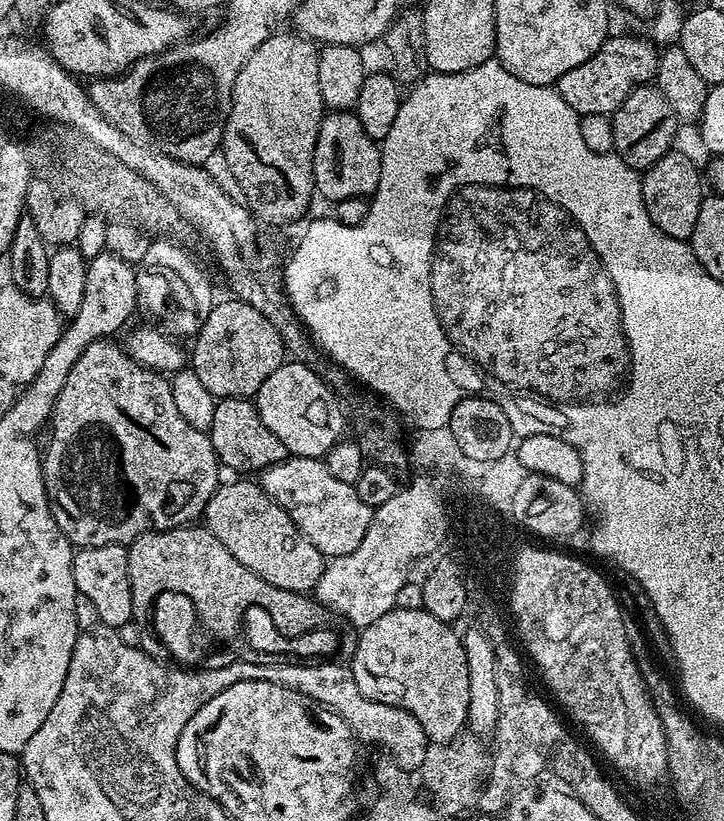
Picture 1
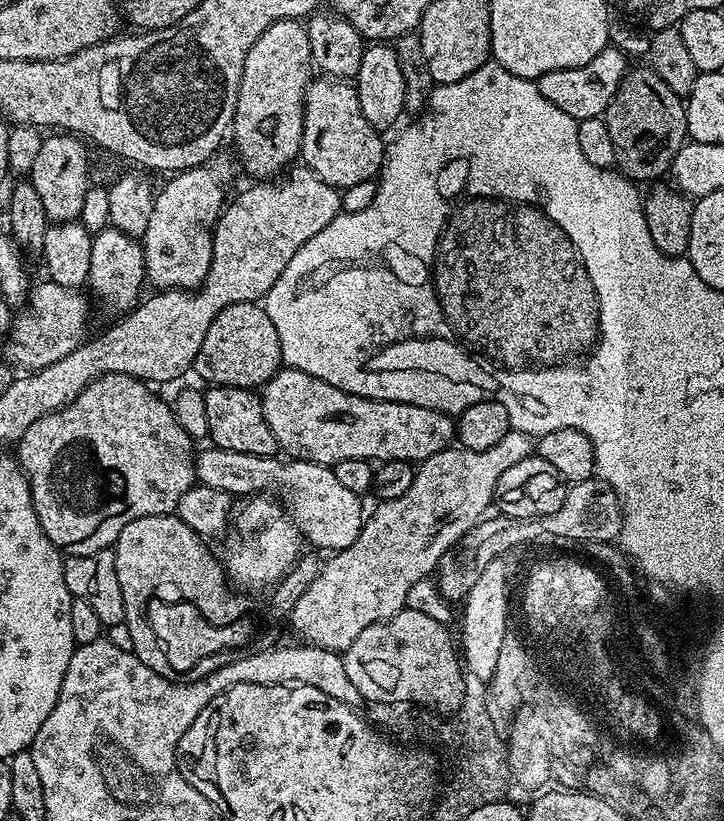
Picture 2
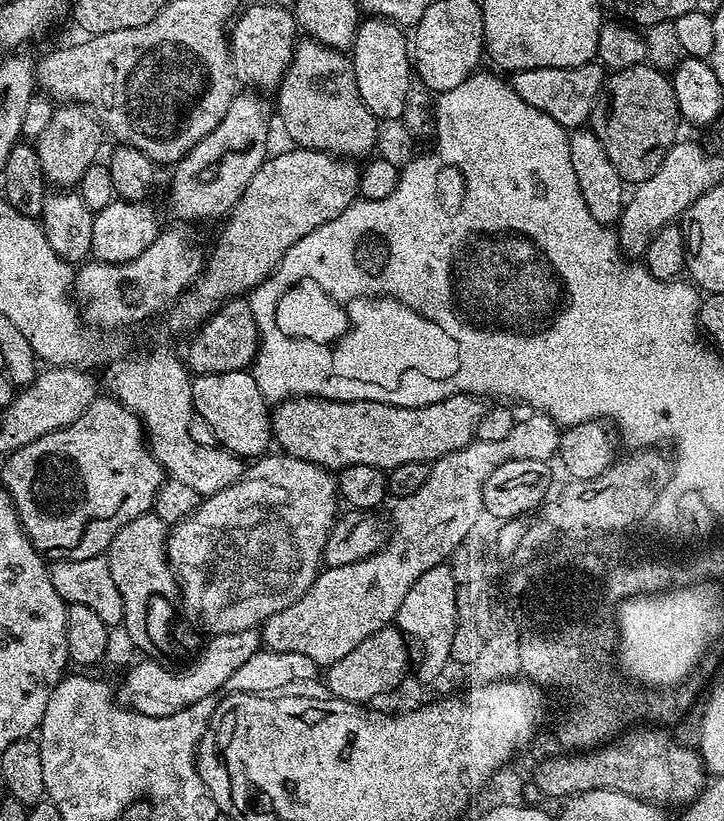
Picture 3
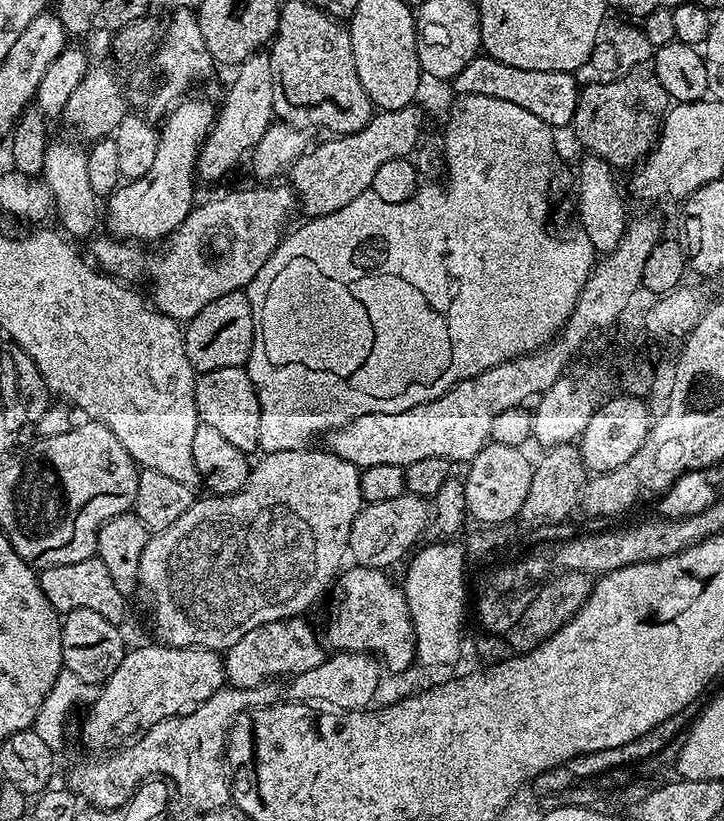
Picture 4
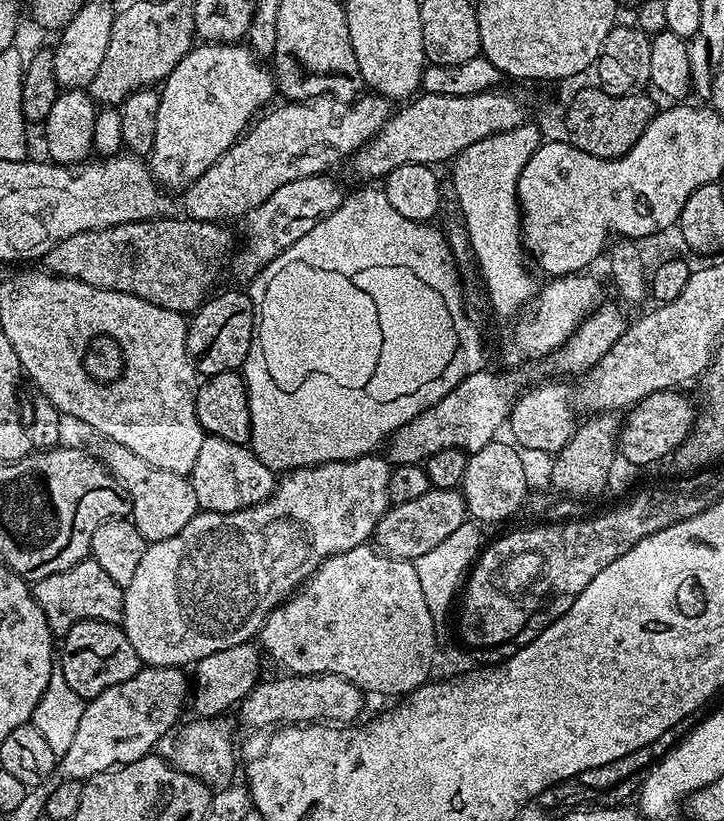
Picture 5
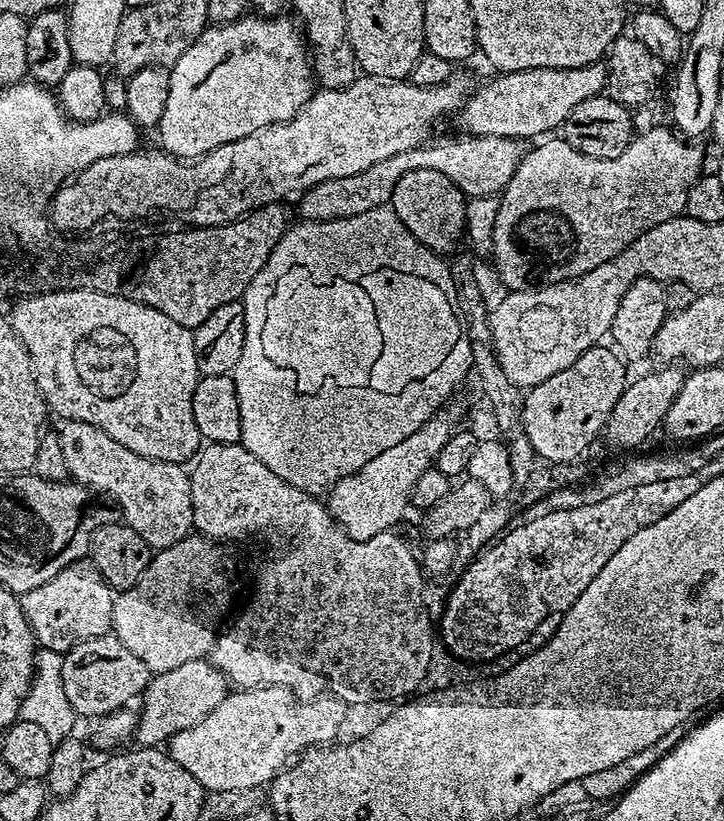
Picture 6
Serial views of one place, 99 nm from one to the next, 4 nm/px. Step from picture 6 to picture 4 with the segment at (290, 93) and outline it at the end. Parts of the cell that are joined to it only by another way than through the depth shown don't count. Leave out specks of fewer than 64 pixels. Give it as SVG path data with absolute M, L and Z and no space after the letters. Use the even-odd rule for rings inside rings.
M192 98L185 99L183 103L172 109L163 121L159 129L160 141L158 142L158 154L154 157L154 163L146 174L137 180L121 183L120 187L107 197L108 212L106 208L106 220L108 216L107 231L118 240L131 240L133 242L145 242L144 240L160 240L171 236L172 232L182 226L182 222L192 212L196 196L196 159L200 157L200 148L212 129L213 121L217 116L217 109L210 101L204 100L201 104L195 104Z

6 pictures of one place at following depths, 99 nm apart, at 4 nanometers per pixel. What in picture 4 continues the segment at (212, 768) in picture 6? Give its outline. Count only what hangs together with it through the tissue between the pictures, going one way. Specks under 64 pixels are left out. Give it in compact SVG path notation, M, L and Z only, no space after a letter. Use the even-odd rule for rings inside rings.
M336 652L325 658L318 666L314 666L314 670L295 673L290 680L292 685L286 688L286 696L292 702L317 702L316 700L321 700L324 703L321 705L331 706L336 710L364 710L373 703L375 688L381 677L382 664L377 657L367 652Z

